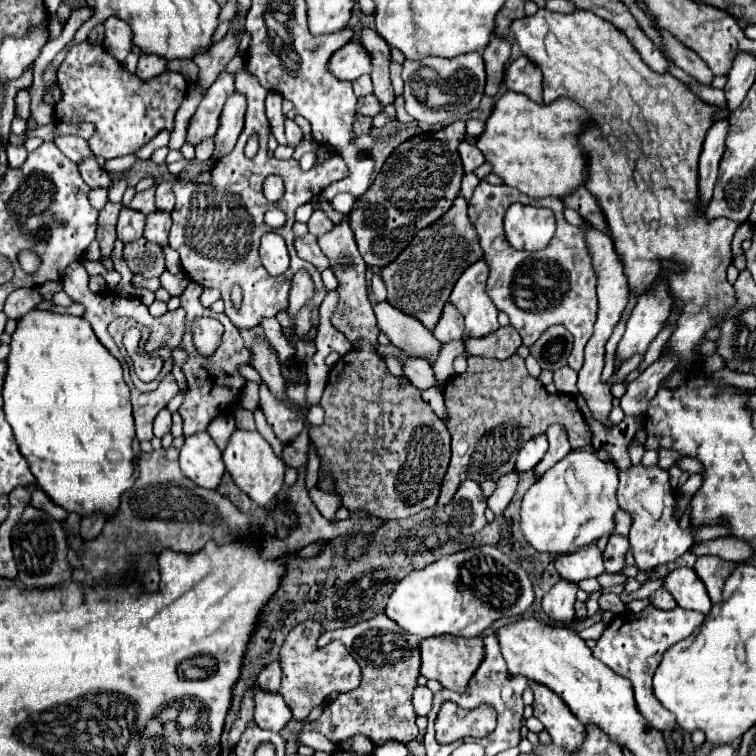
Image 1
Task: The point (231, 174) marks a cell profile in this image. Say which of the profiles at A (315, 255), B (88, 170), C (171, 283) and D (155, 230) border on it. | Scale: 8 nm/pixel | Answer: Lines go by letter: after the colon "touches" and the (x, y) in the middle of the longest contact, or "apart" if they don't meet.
A: touches (304, 259)
B: apart
C: touches (186, 276)
D: touches (169, 228)

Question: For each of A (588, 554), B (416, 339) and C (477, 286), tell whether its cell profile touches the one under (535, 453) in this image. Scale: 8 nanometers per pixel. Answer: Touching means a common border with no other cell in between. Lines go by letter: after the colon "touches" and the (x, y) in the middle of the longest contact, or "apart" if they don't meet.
A: apart
B: apart
C: apart

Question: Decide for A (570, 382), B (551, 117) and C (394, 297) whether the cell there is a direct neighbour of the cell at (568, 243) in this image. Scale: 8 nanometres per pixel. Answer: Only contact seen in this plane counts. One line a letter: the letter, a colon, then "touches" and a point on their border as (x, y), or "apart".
A: touches (571, 368)
B: touches (528, 195)
C: touches (474, 230)

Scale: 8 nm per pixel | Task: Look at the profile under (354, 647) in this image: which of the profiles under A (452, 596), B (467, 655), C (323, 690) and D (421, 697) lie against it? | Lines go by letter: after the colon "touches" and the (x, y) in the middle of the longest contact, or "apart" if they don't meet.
A: touches (400, 627)
B: touches (420, 656)
C: touches (351, 657)
D: touches (411, 701)

